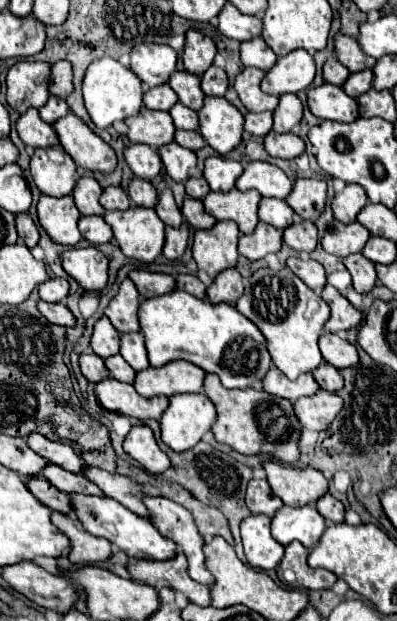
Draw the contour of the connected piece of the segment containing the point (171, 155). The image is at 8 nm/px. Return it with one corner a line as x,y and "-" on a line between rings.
176,142
164,144
160,150
160,158
162,164
166,168
166,174
174,180
174,182
186,182
188,176
194,172
196,168
196,154
188,148
182,148

